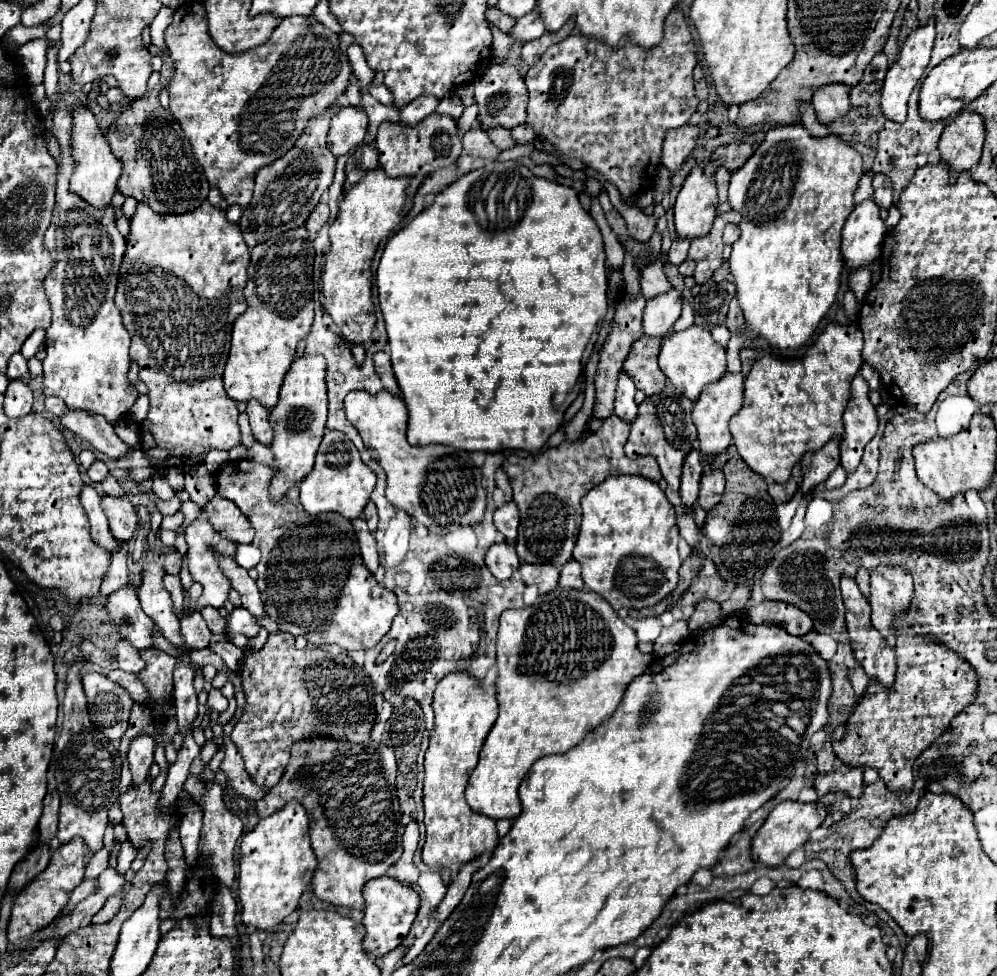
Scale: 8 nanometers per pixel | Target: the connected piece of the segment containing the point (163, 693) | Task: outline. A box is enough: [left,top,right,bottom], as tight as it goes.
[138,650,176,716]

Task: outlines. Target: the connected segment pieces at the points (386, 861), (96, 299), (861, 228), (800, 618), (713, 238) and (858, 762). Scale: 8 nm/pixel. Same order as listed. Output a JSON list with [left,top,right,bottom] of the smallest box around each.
[[256,736,402,910],[44,96,140,424],[842,200,886,272],[744,600,812,636],[688,212,740,284],[834,630,976,790]]

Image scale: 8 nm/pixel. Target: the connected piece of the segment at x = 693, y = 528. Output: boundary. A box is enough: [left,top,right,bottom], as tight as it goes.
[677,512,702,548]

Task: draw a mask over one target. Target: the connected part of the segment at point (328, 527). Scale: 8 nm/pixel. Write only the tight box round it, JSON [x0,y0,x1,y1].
[214,460,398,650]

